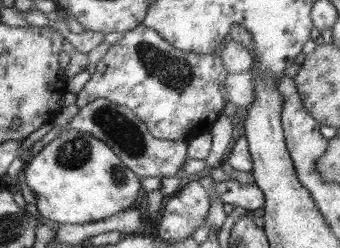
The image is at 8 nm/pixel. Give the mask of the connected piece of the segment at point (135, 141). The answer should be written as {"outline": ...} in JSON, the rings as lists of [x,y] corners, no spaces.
{"outline":[[[99,98],[79,108],[78,113],[65,127],[54,127],[32,148],[32,157],[39,154],[43,146],[50,144],[65,130],[79,130],[92,136],[99,137],[114,149],[131,172],[141,177],[170,178],[177,176],[187,156],[186,140],[164,140],[153,137],[147,124],[142,122],[127,106]]]}

